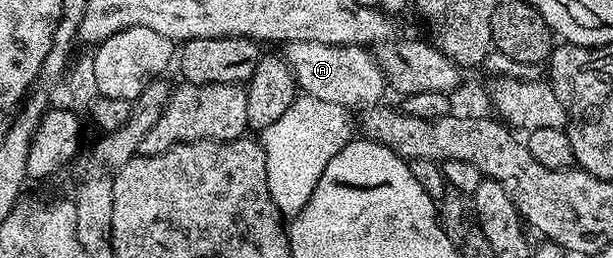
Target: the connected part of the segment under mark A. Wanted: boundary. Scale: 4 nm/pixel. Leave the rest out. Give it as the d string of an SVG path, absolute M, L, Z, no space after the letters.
M290 42L285 44L285 47L282 51L283 58L286 59L288 63L288 67L291 68L292 74L296 77L296 84L301 89L303 94L307 94L310 96L317 97L317 99L322 101L330 101L331 104L340 104L343 107L349 109L355 109L356 106L362 105L361 107L369 107L375 106L381 102L380 97L383 95L384 91L386 92L387 88L387 79L384 77L384 74L381 71L381 67L377 65L377 61L375 56L367 49L357 46L356 44L352 44L350 46L330 46L326 45L324 42Z

